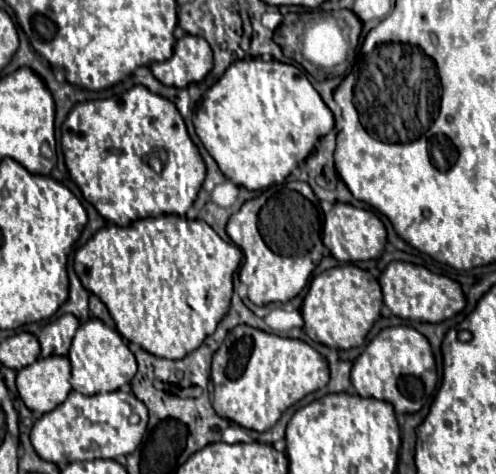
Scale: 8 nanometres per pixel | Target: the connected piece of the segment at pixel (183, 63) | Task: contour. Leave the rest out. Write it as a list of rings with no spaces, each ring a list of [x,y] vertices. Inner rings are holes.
[[[186,34],[176,41],[172,58],[154,62],[150,70],[166,86],[187,88],[212,70],[212,50],[204,38]]]

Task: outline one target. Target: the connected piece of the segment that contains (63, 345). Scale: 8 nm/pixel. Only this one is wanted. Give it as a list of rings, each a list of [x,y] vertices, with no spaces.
[[[62,314],[54,322],[46,324],[38,336],[42,346],[42,356],[50,354],[68,354],[70,342],[78,328],[78,318],[74,314]]]

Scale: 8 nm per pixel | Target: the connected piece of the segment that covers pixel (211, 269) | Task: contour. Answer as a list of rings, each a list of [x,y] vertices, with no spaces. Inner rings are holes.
[[[164,214],[158,218],[142,218],[128,226],[106,224],[76,252],[74,268],[84,288],[106,304],[114,318],[116,330],[126,340],[140,344],[154,356],[180,360],[188,352],[196,350],[202,340],[216,330],[220,318],[228,312],[232,274],[240,260],[240,248],[224,242],[206,222]]]

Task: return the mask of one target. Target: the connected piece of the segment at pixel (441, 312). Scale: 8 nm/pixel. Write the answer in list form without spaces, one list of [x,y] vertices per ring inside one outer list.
[[[390,262],[380,276],[380,286],[384,294],[384,304],[394,316],[400,316],[404,320],[442,322],[456,316],[466,306],[464,292],[456,280],[442,274],[434,274],[424,266],[408,262]]]

